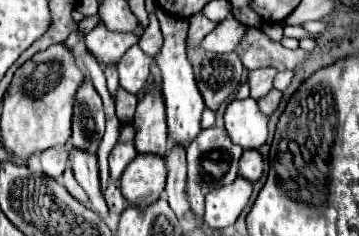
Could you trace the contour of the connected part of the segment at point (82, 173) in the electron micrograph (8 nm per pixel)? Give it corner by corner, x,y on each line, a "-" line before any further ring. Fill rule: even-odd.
73,149
71,151
71,167
75,173
77,183
85,189
85,193
89,195
91,207
101,215
107,217
109,209
105,205
105,197
103,197
103,189
99,183
99,167
97,167
97,159
93,159
93,155
83,153

